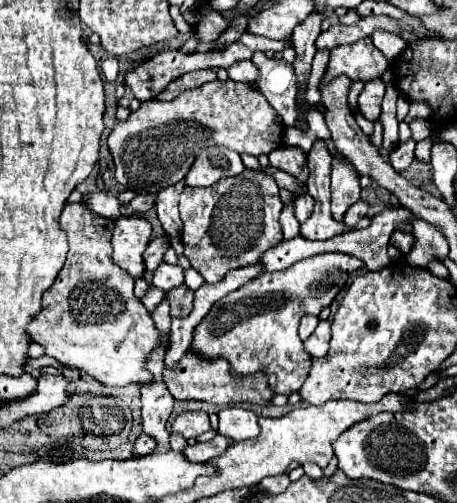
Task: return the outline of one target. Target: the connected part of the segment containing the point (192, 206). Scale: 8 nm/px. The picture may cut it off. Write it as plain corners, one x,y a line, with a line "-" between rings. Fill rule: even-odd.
243,169
243,173
223,177
213,187
185,187
179,199
183,221
181,243
185,247
185,257
207,283
221,281
227,271
255,265
261,253
283,241
279,225
281,211
283,203
279,199
279,187
265,171

